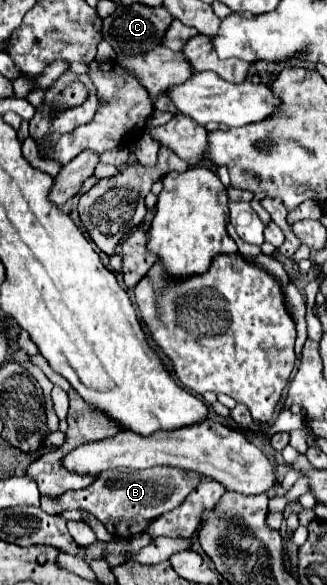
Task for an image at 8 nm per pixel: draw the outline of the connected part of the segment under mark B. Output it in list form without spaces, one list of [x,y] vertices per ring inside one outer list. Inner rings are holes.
[[[154,466],[148,470],[108,470],[102,472],[88,488],[84,490],[68,490],[60,500],[51,500],[49,496],[41,495],[40,508],[47,514],[60,514],[64,510],[90,510],[110,534],[118,534],[122,538],[134,538],[144,532],[148,520],[162,516],[164,512],[174,510],[184,502],[184,498],[198,486],[200,474],[186,472],[172,466]]]

